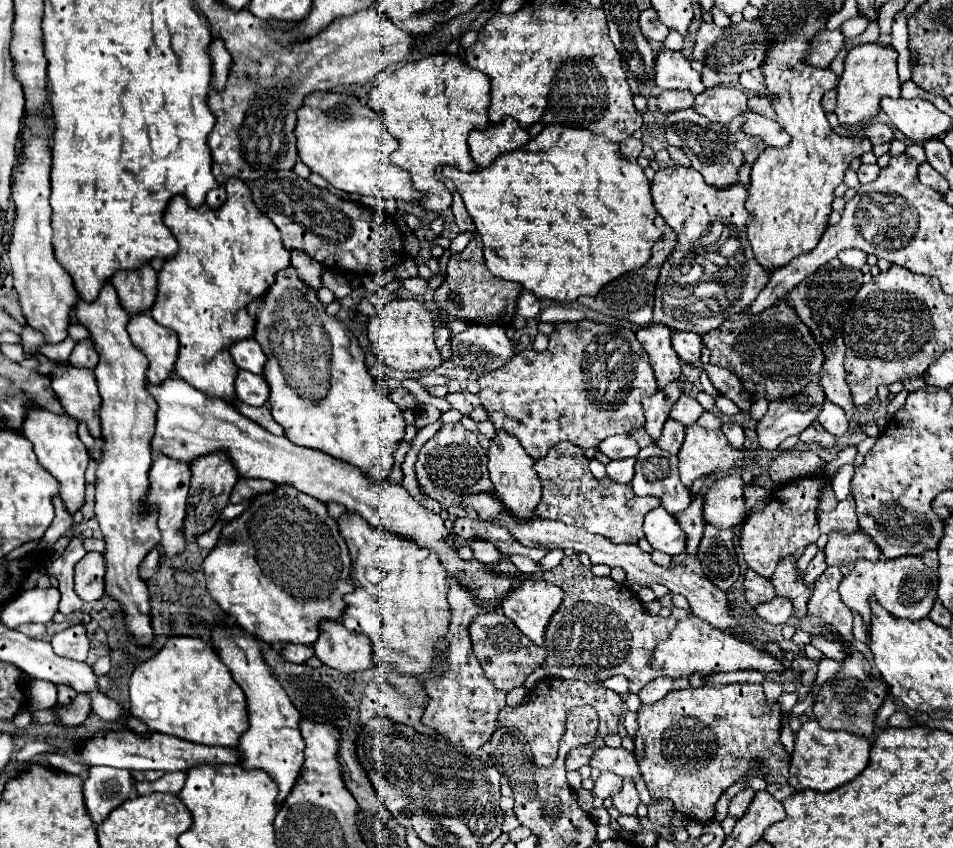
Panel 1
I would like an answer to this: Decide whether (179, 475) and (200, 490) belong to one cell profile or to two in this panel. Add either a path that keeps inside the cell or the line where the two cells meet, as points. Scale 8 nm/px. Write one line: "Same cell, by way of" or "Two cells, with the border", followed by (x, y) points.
Two cells, with the border (187, 542), (183, 532), (183, 522), (185, 519), (188, 491), (190, 488), (189, 463)

